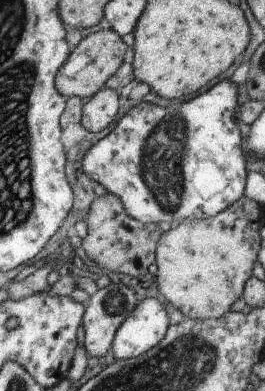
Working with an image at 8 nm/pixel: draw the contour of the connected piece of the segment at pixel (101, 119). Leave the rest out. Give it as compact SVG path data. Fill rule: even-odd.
M105 87L86 101L82 117L83 127L93 133L111 127L117 121L121 109L119 94L118 91Z

